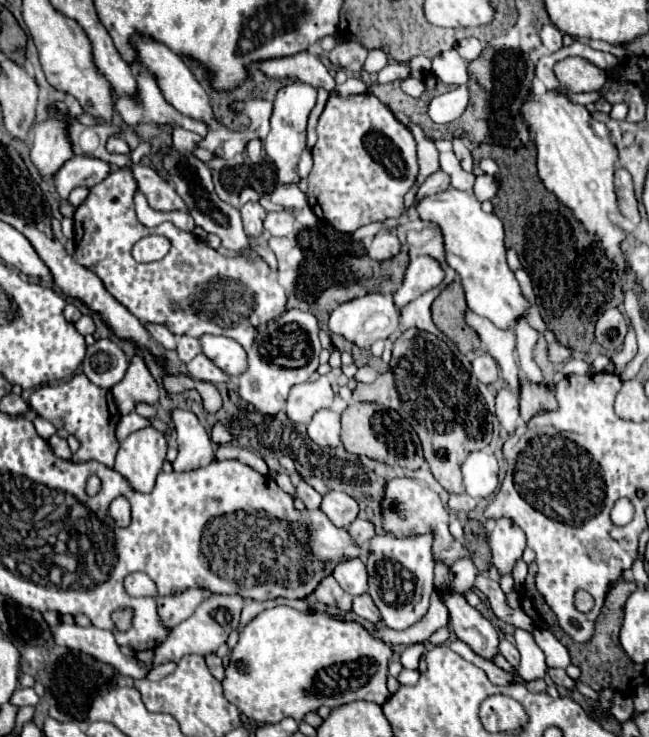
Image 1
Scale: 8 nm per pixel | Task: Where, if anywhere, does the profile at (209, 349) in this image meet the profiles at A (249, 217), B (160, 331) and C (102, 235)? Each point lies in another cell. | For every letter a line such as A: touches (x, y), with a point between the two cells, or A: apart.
A: apart
B: apart
C: touches (225, 336)

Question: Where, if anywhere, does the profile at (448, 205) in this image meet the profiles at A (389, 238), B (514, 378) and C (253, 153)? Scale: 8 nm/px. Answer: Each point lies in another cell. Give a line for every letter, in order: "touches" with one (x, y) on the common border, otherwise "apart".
A: apart
B: touches (488, 319)
C: apart

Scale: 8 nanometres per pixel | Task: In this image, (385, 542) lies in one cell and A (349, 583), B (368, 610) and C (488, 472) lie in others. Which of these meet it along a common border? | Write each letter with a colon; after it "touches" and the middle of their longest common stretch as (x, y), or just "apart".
A: touches (368, 576)
B: touches (377, 607)
C: apart

